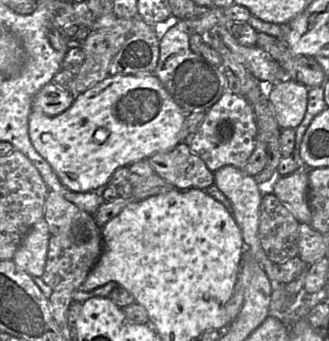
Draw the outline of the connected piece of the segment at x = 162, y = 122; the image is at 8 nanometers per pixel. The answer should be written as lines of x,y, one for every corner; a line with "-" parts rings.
154,73
135,75
108,75
104,80
94,84
84,93
77,95
74,103
70,106
70,108
57,116
49,117
45,115
39,108
35,108
33,104
33,108
28,120
29,137
34,148
51,165
52,169
55,171
59,180
64,186
74,192
102,192
108,185
110,177
118,168
128,167
135,162
148,159
156,153
168,152
175,148
180,142
182,142
182,127
185,117
186,114
170,97

